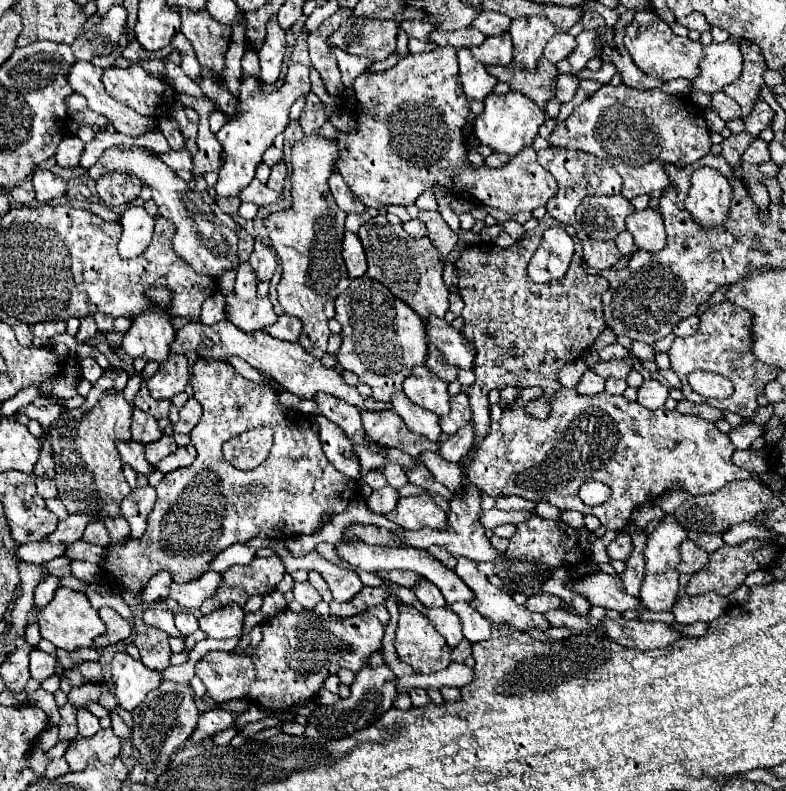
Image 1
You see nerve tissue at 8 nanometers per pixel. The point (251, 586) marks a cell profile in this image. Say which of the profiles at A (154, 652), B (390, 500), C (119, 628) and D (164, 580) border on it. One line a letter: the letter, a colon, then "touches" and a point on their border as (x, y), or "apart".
A: apart
B: apart
C: apart
D: apart

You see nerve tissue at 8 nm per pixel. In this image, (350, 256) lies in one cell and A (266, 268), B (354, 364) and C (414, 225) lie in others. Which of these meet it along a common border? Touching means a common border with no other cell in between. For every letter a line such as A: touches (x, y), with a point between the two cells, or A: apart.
A: apart
B: touches (358, 277)
C: apart

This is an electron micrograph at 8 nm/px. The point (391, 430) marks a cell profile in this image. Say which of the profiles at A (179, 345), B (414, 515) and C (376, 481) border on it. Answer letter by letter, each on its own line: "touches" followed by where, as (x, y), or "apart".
A: touches (375, 410)
B: apart
C: apart

